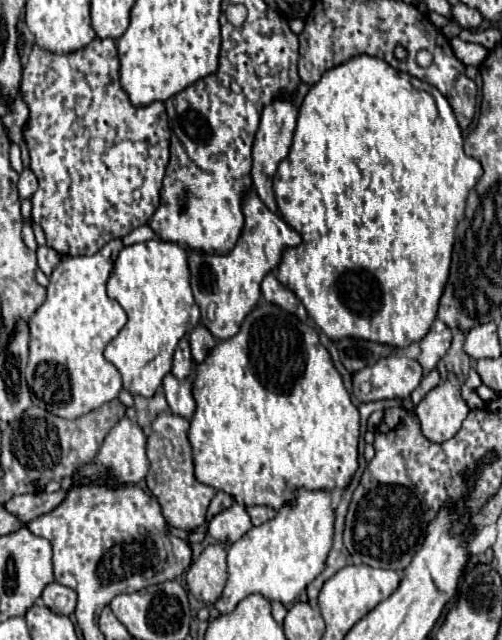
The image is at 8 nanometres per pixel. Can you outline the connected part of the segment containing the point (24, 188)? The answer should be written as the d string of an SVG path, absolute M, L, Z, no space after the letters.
M24 169L24 171L20 173L20 181L18 181L20 199L30 199L36 189L38 189L38 179L36 179L36 175L32 173L32 169Z

